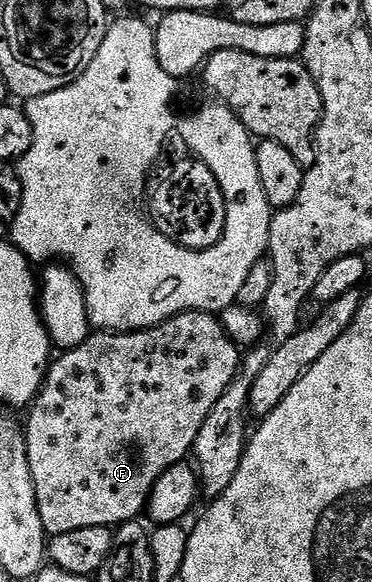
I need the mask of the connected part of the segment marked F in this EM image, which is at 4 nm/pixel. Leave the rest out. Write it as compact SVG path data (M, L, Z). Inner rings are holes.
M181 312L172 320L166 320L164 324L158 324L155 328L144 328L142 332L99 330L88 336L84 344L68 347L64 352L67 353L60 360L59 357L52 359L51 367L47 369L47 377L43 380L43 389L31 401L26 413L27 420L25 419L29 470L33 478L37 510L41 514L41 522L48 537L69 534L69 530L85 530L85 526L111 528L124 524L127 520L142 517L155 484L174 464L182 464L192 455L197 436L205 426L205 418L209 418L213 406L217 406L217 398L221 398L221 394L229 390L241 367L240 346L235 344L223 328L220 317L210 312Z

